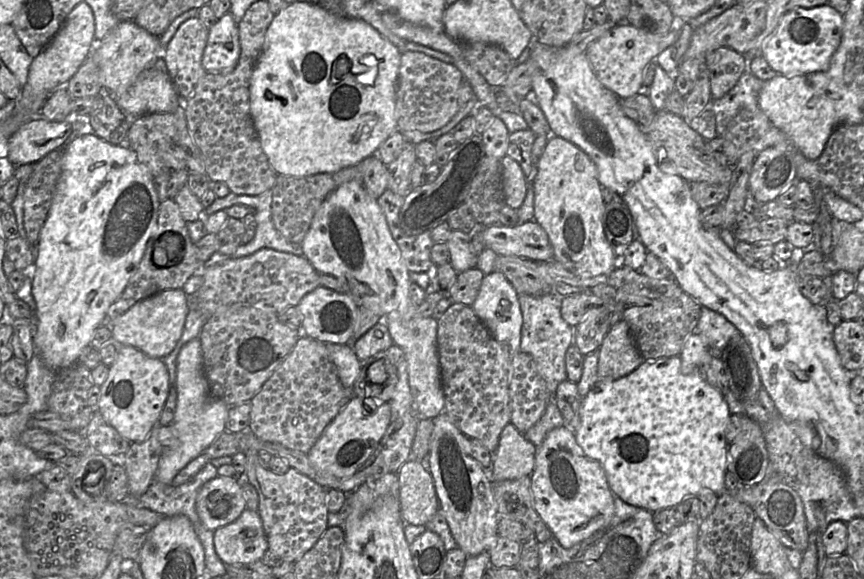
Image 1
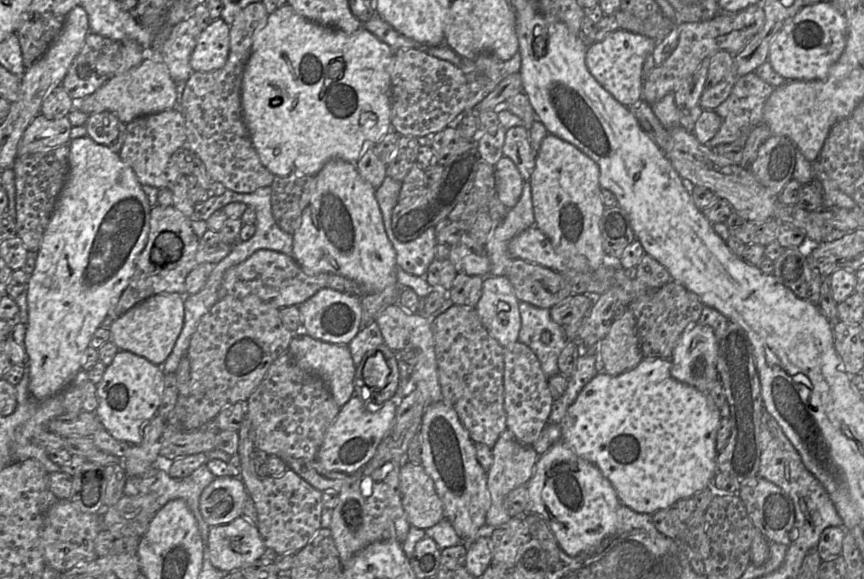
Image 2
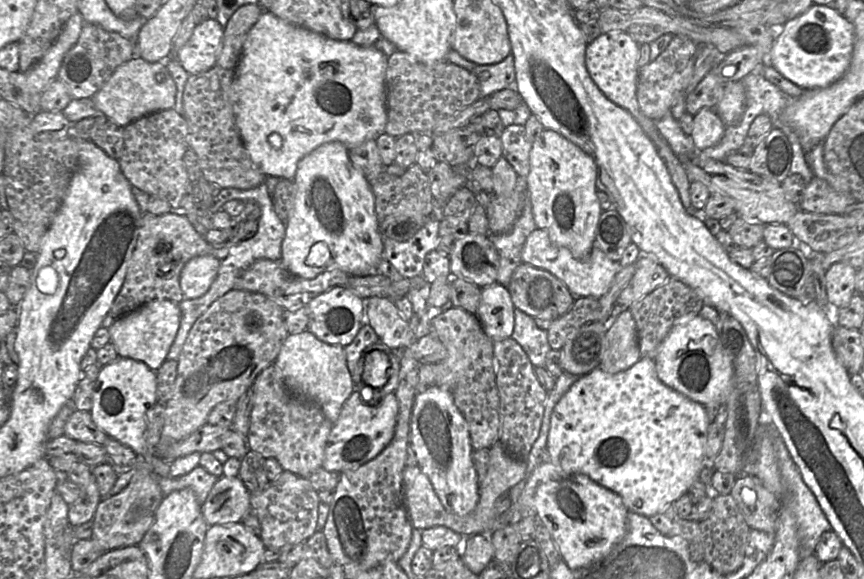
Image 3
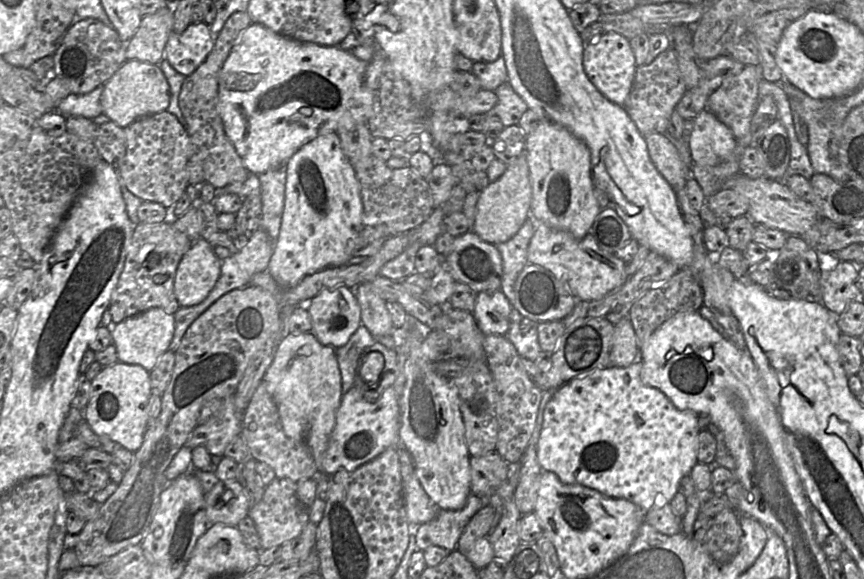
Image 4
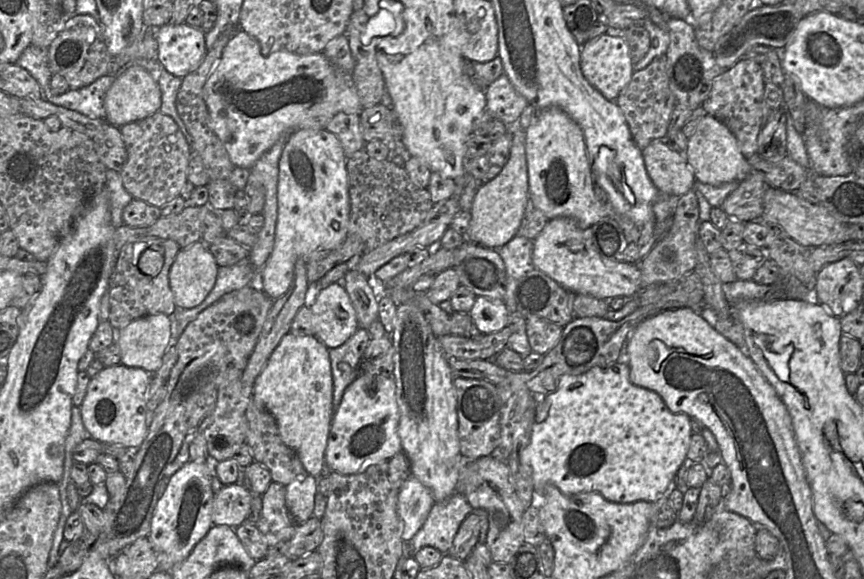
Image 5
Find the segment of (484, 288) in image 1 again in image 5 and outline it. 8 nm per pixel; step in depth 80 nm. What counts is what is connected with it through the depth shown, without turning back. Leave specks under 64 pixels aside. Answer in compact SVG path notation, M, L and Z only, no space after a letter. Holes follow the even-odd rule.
M477 296L469 315L481 334L502 330L508 322L508 311L503 300Z

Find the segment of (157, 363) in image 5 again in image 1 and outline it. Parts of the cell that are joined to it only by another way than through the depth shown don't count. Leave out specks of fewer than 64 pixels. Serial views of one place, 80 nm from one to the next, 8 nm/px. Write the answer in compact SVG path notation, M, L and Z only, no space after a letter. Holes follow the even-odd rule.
M169 289L135 303L112 327L112 339L130 345L152 358L164 358L175 348L181 338L189 311L188 297L182 289Z

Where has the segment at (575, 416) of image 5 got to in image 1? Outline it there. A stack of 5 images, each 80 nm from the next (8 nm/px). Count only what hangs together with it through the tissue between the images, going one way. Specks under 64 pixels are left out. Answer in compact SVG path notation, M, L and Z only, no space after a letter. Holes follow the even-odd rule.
M677 355L658 359L643 359L642 363L626 376L613 380L597 380L582 399L580 408L581 422L574 434L578 445L584 453L600 463L615 497L619 497L629 505L654 513L661 509L676 508L686 498L697 498L703 493L714 493L718 496L728 493L725 489L724 480L727 473L729 449L729 443L725 438L725 430L729 417L730 411L724 397L707 383L701 371L683 374L681 372L681 359Z

